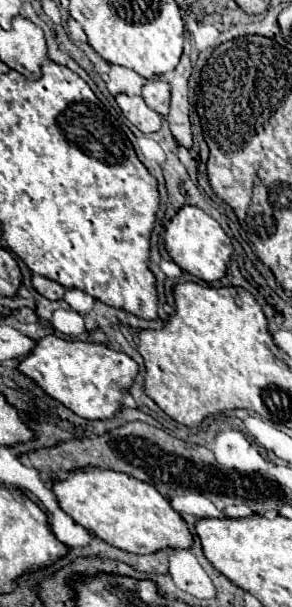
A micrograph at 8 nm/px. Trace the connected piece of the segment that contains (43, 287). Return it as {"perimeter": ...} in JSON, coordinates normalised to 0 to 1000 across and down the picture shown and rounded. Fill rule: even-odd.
{"perimeter":[[[113,455],[106,458],[106,468],[113,468],[113,474],[140,484],[140,488],[154,488],[154,491],[168,491],[168,494],[209,494],[216,491],[216,484],[223,484],[223,474],[209,471],[209,468],[195,468],[195,465],[182,465],[182,461],[168,461],[168,458],[154,458],[154,455]]]}

